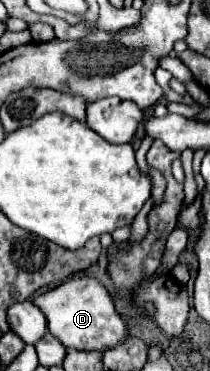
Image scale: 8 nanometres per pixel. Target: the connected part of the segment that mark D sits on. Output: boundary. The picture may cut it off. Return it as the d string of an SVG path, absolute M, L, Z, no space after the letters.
M96 278L66 280L58 288L38 296L34 302L46 314L48 330L64 346L74 350L100 350L104 346L116 346L126 332L126 324L116 312L112 296Z

